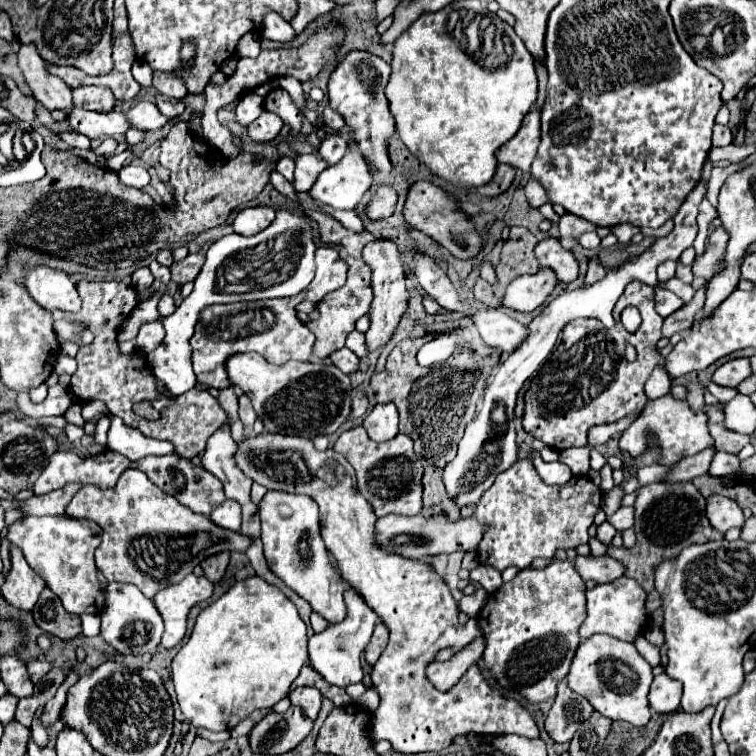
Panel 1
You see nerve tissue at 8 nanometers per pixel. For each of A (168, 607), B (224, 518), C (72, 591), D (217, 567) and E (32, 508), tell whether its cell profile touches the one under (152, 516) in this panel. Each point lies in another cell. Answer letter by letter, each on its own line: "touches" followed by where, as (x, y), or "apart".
A: touches (171, 584)
B: touches (221, 526)
C: touches (101, 533)
D: touches (213, 554)
E: touches (70, 499)

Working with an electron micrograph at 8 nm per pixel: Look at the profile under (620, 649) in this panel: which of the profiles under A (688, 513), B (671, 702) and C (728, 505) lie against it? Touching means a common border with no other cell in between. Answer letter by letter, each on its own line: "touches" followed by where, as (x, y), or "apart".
A: apart
B: touches (647, 697)
C: apart

